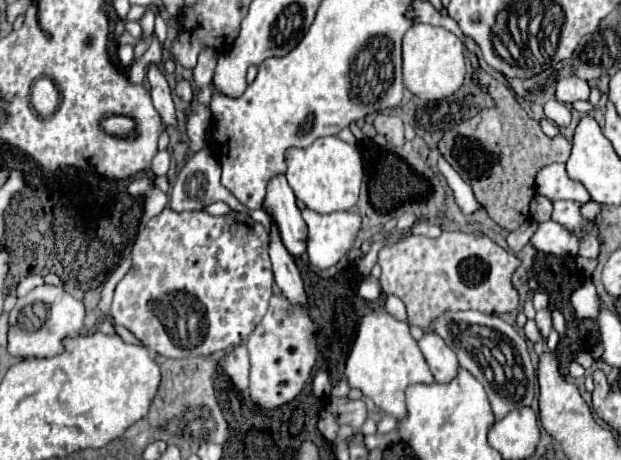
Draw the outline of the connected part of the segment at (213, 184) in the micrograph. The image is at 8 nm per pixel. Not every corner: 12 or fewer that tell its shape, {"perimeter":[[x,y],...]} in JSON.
{"perimeter":[[197,151],[171,189],[173,211],[224,201],[270,233],[270,217],[249,210],[221,185],[221,163]]}

